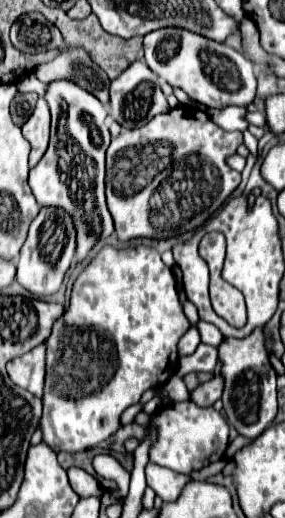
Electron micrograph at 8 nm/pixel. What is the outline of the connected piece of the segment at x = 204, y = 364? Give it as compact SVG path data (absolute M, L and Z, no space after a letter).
M199 344L199 348L191 356L179 358L177 374L183 378L189 372L213 372L217 366L217 348Z

